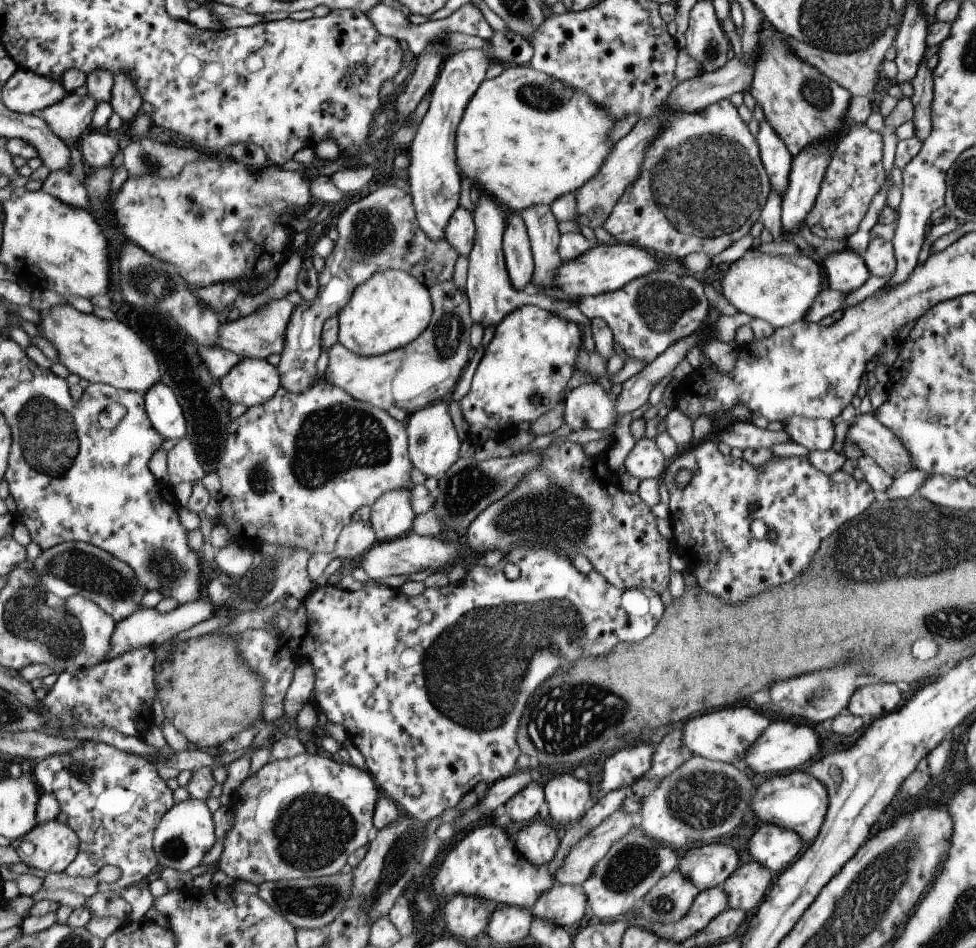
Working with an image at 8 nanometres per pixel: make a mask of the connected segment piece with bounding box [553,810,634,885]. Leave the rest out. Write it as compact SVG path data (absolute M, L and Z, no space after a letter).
M618 810L596 826L588 836L580 838L578 844L574 844L568 852L564 864L554 872L555 882L562 885L583 885L612 848L612 844L634 830L631 816Z

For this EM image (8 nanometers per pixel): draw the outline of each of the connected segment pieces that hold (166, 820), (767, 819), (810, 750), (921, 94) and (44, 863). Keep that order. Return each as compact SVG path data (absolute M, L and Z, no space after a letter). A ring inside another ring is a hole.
M188 798L184 802L174 804L160 820L153 835L153 848L158 865L164 869L172 868L180 872L189 872L196 866L201 866L216 843L213 814L202 800Z
M790 772L788 776L771 776L749 800L750 811L764 824L792 830L805 844L814 843L822 829L829 804L826 788L808 772Z
M797 721L771 722L762 735L749 747L742 760L741 767L748 767L756 774L796 770L810 762L818 753L821 741L814 734L814 728Z
M926 56L920 64L920 68L914 80L914 94L909 98L914 106L914 128L916 128L916 137L920 142L924 142L932 134L932 102L934 82L932 72L927 66Z
M50 820L37 826L26 836L11 842L21 862L47 873L62 873L74 862L80 840L76 832L59 820ZM22 844L32 844L34 850L24 852Z

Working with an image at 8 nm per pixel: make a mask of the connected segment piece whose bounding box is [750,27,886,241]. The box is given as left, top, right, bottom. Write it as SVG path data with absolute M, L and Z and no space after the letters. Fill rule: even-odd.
M762 27L760 39L755 48L757 59L754 64L754 79L750 93L756 100L756 104L761 106L766 122L772 126L778 137L782 138L793 158L812 144L820 144L820 142L828 142L828 140L836 142L836 148L832 152L832 160L826 168L818 197L805 222L812 234L818 238L844 241L858 232L860 222L865 217L872 199L884 186L886 172L884 172L882 162L883 134L882 132L872 132L866 124L854 124L848 128L844 124L844 120L848 106L850 106L850 98L853 98L850 92L824 76L818 68L810 66L806 60L796 56L792 46L786 42L786 37L779 31Z

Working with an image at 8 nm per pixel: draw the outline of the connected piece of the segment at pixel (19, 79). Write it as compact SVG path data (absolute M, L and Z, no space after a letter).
M22 68L1 89L2 103L6 108L22 115L40 114L67 94L61 81L40 77Z

